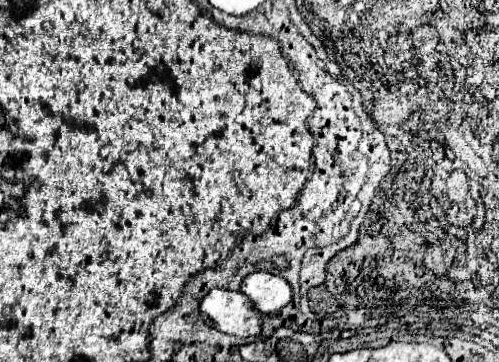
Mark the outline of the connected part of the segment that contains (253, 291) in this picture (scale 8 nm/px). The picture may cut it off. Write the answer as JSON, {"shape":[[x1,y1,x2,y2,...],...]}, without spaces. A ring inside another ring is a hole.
{"shape":[[270,272,248,274,240,292,244,292,262,314,274,314,292,302,290,284,282,276]]}

